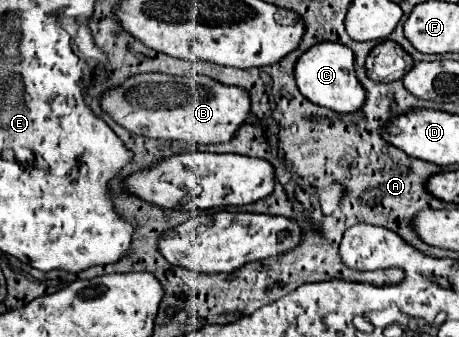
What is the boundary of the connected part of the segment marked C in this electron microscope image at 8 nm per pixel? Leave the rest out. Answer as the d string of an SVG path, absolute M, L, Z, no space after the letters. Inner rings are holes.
M320 42L310 46L294 66L298 90L314 104L336 112L354 112L364 104L364 88L354 74L354 52L338 42Z

